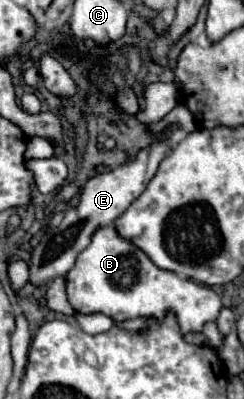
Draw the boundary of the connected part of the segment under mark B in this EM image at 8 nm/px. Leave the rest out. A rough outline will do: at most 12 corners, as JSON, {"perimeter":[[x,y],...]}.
{"perimeter":[[113,225],[65,275],[77,313],[177,317],[201,333],[221,299],[157,269]]}

